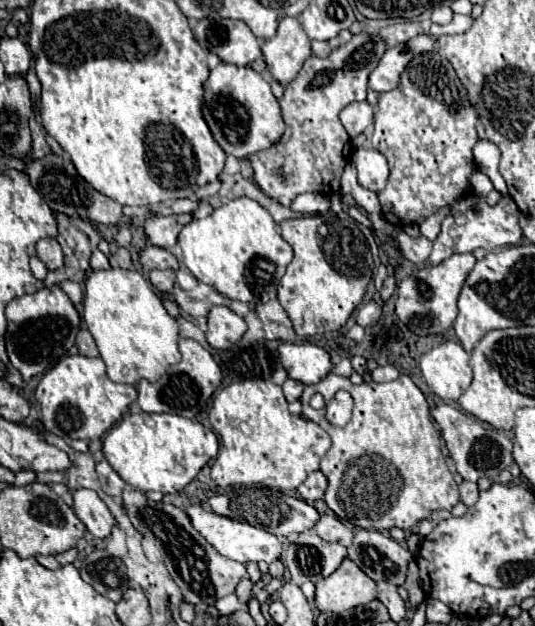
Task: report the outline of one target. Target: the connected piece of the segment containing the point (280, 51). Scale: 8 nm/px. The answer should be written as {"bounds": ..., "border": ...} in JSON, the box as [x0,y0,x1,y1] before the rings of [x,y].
{"bounds":[262,17,312,85],"border":[[[282,17],[278,33],[262,43],[262,53],[272,79],[286,85],[298,75],[302,63],[312,55],[312,49],[300,21],[294,17]]]}

